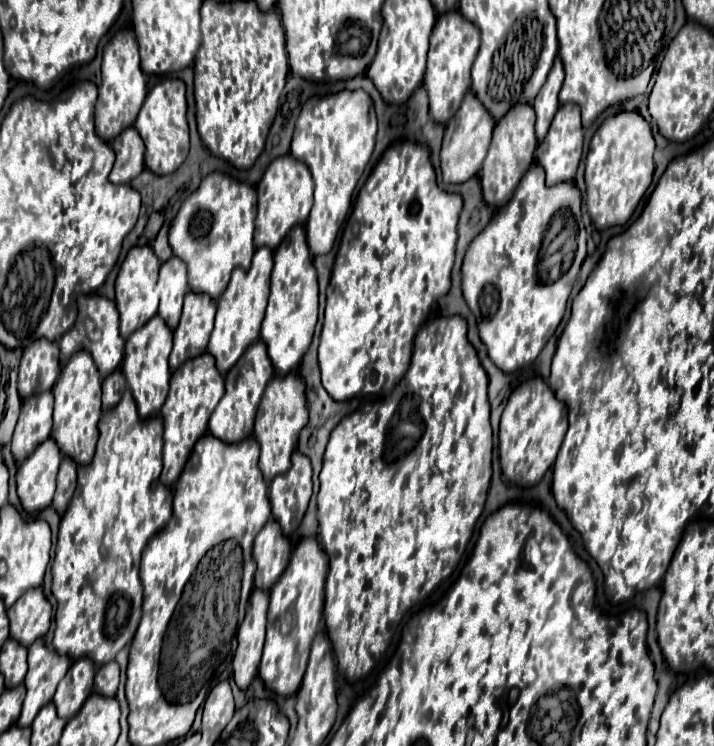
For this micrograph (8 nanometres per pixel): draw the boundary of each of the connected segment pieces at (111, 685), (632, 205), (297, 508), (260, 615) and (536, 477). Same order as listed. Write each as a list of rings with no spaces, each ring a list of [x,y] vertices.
[[[109,662],[101,666],[95,674],[95,692],[101,696],[113,698],[117,692],[117,686],[119,686],[119,664]]]
[[[621,112],[603,120],[591,140],[589,154],[585,160],[585,204],[597,230],[623,226],[633,216],[635,208],[639,206],[653,180],[653,152],[655,140],[651,134],[651,126],[639,112]]]
[[[293,452],[289,472],[277,476],[271,482],[269,498],[271,498],[273,518],[279,522],[285,536],[295,534],[309,506],[313,488],[311,474],[313,474],[311,460],[301,452]]]
[[[253,590],[247,616],[239,626],[237,640],[239,646],[233,656],[233,678],[241,690],[247,690],[257,676],[263,640],[265,640],[265,616],[267,616],[269,596],[265,592]]]
[[[533,378],[513,390],[503,410],[499,428],[499,460],[505,478],[521,488],[535,486],[555,462],[565,432],[567,406],[555,398],[551,388],[541,378]]]

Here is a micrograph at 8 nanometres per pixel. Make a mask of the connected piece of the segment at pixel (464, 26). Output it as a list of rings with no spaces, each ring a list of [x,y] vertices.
[[[457,10],[447,12],[437,18],[431,34],[431,48],[427,60],[427,72],[423,86],[429,94],[429,116],[437,124],[447,124],[451,116],[461,106],[465,94],[471,90],[471,66],[479,52],[479,32],[477,26],[465,20]]]

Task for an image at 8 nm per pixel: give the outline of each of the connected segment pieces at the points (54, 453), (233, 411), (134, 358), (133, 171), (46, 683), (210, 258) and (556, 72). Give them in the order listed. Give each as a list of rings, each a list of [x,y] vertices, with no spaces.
[[[49,438],[19,466],[17,494],[27,514],[35,514],[51,506],[59,464],[61,452]]]
[[[257,340],[255,344],[251,344],[247,348],[247,352],[241,356],[241,360],[227,372],[225,396],[221,398],[221,402],[217,404],[217,408],[209,420],[209,432],[227,444],[241,442],[241,440],[253,436],[255,414],[257,414],[261,396],[265,392],[265,386],[273,378],[273,374],[275,374],[275,370],[273,370],[273,364],[269,364],[265,344],[261,344],[261,340]]]
[[[155,316],[153,320],[149,320],[149,324],[145,324],[143,328],[139,328],[137,332],[133,332],[133,336],[129,336],[127,344],[125,344],[125,358],[121,364],[121,370],[127,378],[127,384],[133,392],[139,416],[143,420],[153,418],[161,412],[161,406],[167,398],[169,392],[169,380],[171,380],[171,370],[169,370],[169,354],[171,354],[171,336],[173,332],[167,328],[167,324]]]
[[[127,128],[111,142],[111,148],[117,154],[115,166],[111,170],[109,180],[113,184],[129,184],[129,180],[137,178],[143,172],[143,154],[145,144],[135,128]]]
[[[43,640],[29,646],[29,672],[25,676],[27,696],[17,726],[31,726],[37,712],[53,700],[57,684],[63,680],[71,666],[69,658],[61,658],[57,652],[49,650]]]
[[[211,172],[207,178],[203,178],[199,188],[181,204],[169,230],[169,244],[173,256],[187,264],[191,292],[207,294],[217,300],[225,292],[233,268],[241,266],[243,270],[249,270],[255,254],[255,216],[255,187],[237,182],[221,172]]]
[[[557,58],[551,72],[549,72],[549,78],[545,82],[545,86],[541,88],[541,92],[537,94],[535,102],[533,102],[533,108],[537,112],[537,124],[535,124],[535,130],[537,130],[537,138],[543,140],[551,122],[553,122],[553,116],[555,112],[559,110],[559,100],[557,100],[557,94],[561,90],[561,84],[563,84],[563,78],[565,78],[565,72],[563,72],[563,64],[561,60]]]

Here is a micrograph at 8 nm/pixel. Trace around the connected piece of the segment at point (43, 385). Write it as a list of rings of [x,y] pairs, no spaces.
[[[39,338],[23,350],[19,366],[19,396],[29,398],[53,388],[61,372],[59,364],[59,344]]]

